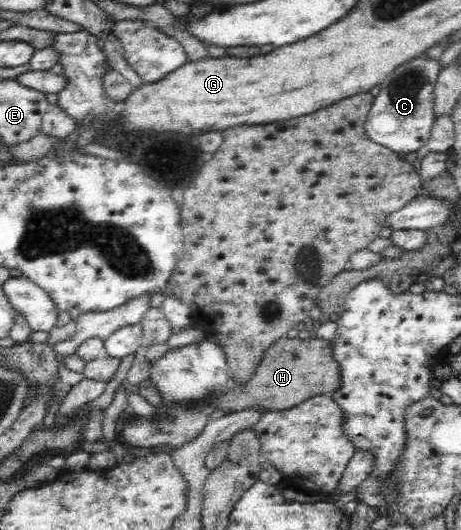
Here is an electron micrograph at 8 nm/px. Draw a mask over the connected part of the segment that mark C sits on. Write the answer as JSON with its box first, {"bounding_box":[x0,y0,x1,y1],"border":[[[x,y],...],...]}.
{"bounding_box":[364,55,440,155],"border":[[[425,55],[409,60],[394,69],[393,73],[380,83],[380,91],[373,97],[371,109],[368,111],[364,131],[369,140],[387,147],[397,155],[419,153],[419,149],[425,147],[431,139],[436,119],[433,113],[433,85],[440,70],[439,60],[428,59]]]}

